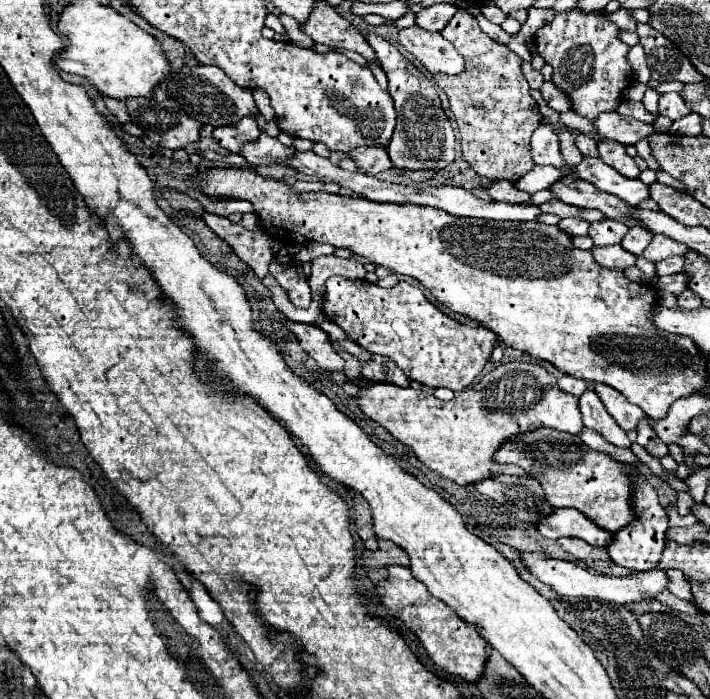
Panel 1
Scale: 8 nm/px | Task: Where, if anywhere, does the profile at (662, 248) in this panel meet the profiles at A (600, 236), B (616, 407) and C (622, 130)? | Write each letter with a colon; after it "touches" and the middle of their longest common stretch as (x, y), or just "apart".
A: apart
B: apart
C: apart

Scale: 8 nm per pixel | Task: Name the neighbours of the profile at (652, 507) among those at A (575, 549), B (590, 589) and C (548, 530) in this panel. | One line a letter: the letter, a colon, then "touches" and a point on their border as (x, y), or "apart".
A: touches (615, 562)
B: touches (645, 570)
C: touches (611, 541)

